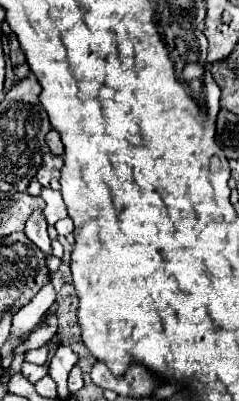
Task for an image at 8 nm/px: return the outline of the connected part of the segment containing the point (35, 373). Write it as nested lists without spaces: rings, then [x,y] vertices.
[[[23,363],[21,365],[21,373],[31,381],[31,383],[37,383],[43,375],[47,375],[47,367],[45,365],[33,365],[33,363]]]

